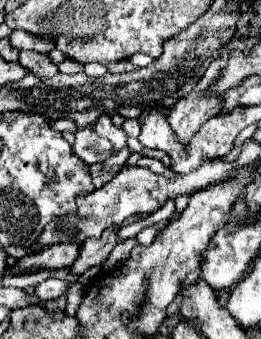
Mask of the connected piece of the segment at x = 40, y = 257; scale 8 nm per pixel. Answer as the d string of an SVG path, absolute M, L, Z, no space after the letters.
M53 244L49 248L43 248L37 254L25 256L17 262L17 268L31 268L31 266L41 266L41 268L49 268L49 270L57 270L57 268L65 268L69 264L73 264L77 260L77 254L81 250L81 244Z

